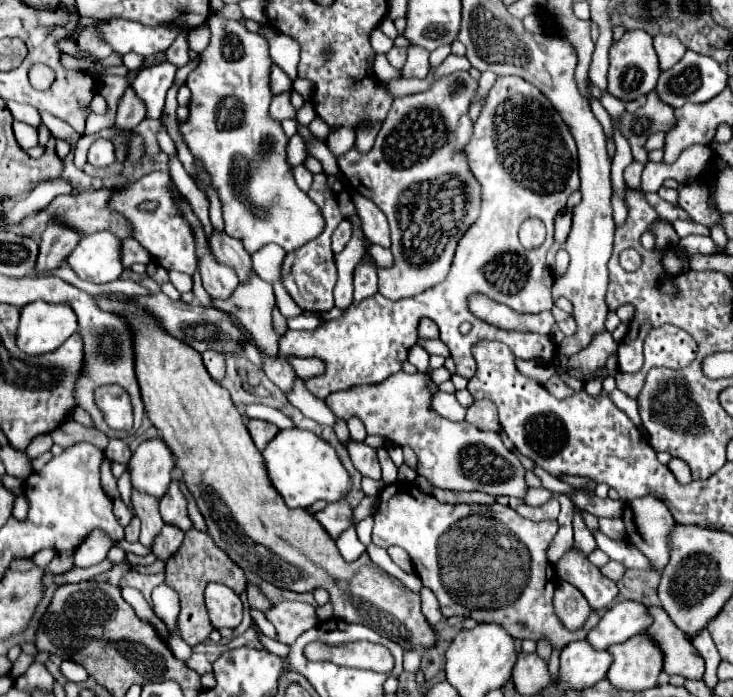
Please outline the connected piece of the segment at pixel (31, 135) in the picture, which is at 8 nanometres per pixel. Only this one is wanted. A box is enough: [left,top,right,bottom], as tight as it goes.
[14,121,38,151]

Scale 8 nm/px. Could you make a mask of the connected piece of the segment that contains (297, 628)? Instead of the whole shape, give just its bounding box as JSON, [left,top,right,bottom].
[266,601,316,645]

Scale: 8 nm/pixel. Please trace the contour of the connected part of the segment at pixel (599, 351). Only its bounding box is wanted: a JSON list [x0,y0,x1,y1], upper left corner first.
[566,331,618,379]

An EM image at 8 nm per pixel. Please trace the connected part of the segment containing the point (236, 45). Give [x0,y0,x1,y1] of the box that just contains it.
[180,13,324,255]

